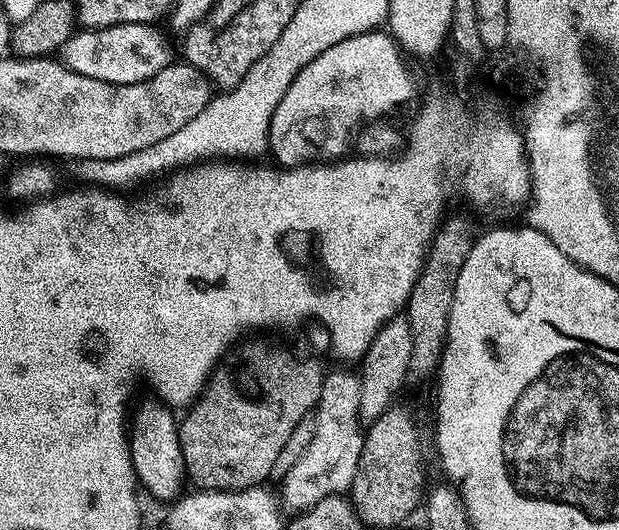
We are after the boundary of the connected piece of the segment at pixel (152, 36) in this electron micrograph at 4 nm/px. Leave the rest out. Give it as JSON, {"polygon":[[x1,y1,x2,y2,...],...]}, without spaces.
{"polygon":[[118,24,108,28,76,31,60,46,57,60,86,78,115,84,145,82,172,63,173,56,165,41,151,24]]}

